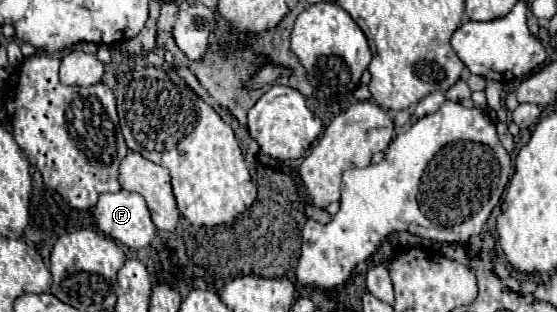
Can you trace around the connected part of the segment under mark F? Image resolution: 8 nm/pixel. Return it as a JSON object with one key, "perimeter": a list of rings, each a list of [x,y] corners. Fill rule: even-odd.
{"perimeter":[[[120,190],[120,192],[114,192],[114,194],[110,194],[110,192],[102,194],[98,198],[98,204],[94,206],[94,220],[96,220],[98,228],[106,236],[126,244],[128,248],[136,248],[136,250],[138,248],[146,248],[154,240],[154,236],[156,236],[156,226],[150,220],[150,212],[146,208],[146,202],[136,192]]]}

